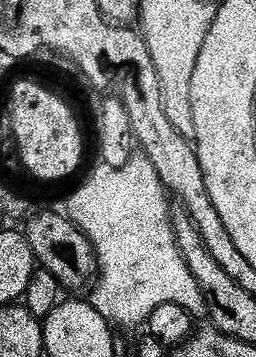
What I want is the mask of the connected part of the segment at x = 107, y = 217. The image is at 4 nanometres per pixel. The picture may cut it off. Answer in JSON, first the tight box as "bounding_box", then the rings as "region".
{"bounding_box":[64,160,207,327],"region":[[[135,160],[124,164],[119,170],[101,169],[91,172],[90,179],[67,200],[64,207],[65,213],[82,229],[84,236],[88,236],[98,257],[99,276],[88,298],[90,305],[115,327],[145,327],[156,308],[163,307],[164,304],[179,305],[195,319],[205,319],[207,312],[204,292],[196,276],[192,276],[176,244],[171,199],[156,168],[152,168],[149,160]]]}

